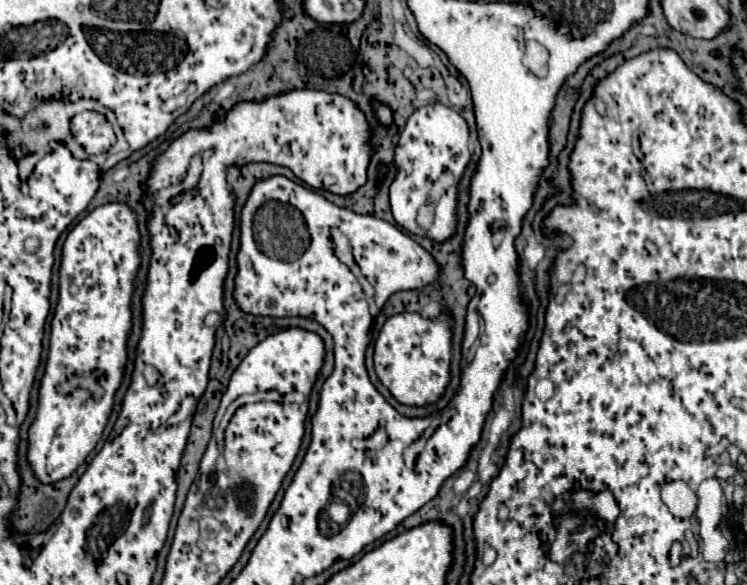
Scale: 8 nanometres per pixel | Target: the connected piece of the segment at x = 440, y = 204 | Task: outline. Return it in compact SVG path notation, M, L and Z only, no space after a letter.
M458 187L448 189L446 195L442 195L436 205L434 205L434 223L432 227L422 233L426 237L430 237L436 243L444 243L448 241L458 227L458 213L456 213L456 205L458 205Z

